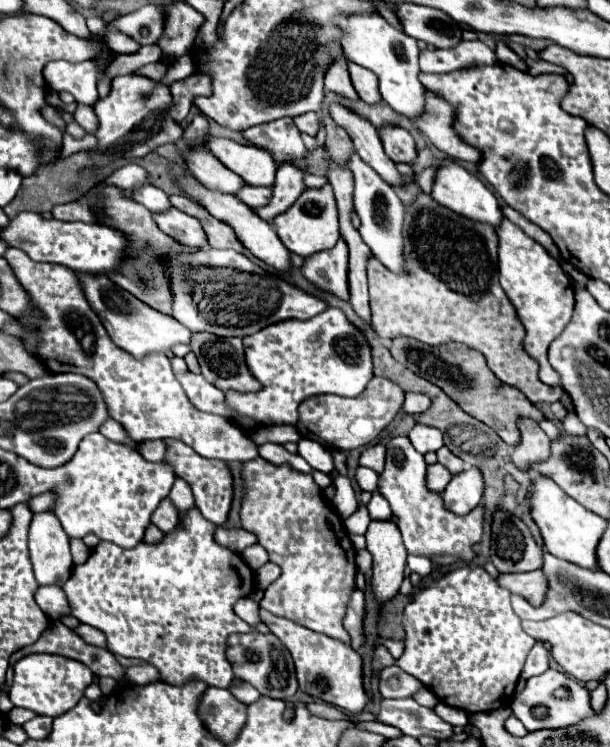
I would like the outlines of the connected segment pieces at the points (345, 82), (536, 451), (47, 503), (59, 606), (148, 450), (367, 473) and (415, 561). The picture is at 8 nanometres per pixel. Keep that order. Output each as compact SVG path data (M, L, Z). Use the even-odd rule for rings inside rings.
M336 56L332 60L332 64L328 66L328 70L324 74L324 86L326 86L326 90L332 90L332 92L336 92L340 96L346 96L346 98L352 98L352 100L358 98L352 82L348 78L346 58L342 58L342 56Z
M520 418L516 422L520 430L520 442L512 450L512 462L520 470L528 470L532 462L548 458L548 442L550 438L544 434L544 430L538 426L538 422L530 418Z
M40 494L40 496L36 496L36 498L32 498L30 502L28 502L28 508L32 510L32 512L44 512L44 510L48 510L52 506L52 494Z
M56 585L40 586L36 590L36 602L44 610L44 614L50 616L52 620L58 620L60 614L70 614L68 600L66 600L62 588L58 588Z
M152 440L152 442L142 442L138 446L138 452L148 458L148 462L160 462L164 458L164 442L162 440Z
M358 468L356 470L356 482L360 486L360 490L368 490L368 492L374 492L376 490L376 482L378 482L378 474L374 470L368 470L368 468Z
M414 554L408 556L408 566L410 566L412 572L418 572L422 578L428 576L430 570L432 570L432 562L428 562L428 558L424 558L424 556L414 556Z

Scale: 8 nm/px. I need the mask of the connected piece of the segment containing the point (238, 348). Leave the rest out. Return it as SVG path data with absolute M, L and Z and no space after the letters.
M196 332L192 334L190 340L190 348L196 354L200 368L202 368L202 376L214 384L216 388L220 388L222 392L234 390L234 392L256 392L260 390L260 382L256 378L252 378L246 360L244 360L244 348L242 348L242 340L240 338L220 338L208 332Z

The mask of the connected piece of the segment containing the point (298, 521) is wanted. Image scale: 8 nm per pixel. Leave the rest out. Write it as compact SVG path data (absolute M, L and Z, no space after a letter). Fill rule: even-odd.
M254 458L250 462L244 462L242 478L246 482L240 510L242 528L254 532L258 536L258 542L266 548L270 562L282 568L280 578L266 588L260 606L276 616L284 616L296 624L302 624L308 630L348 642L348 632L342 626L342 618L354 590L354 550L348 540L348 532L334 512L332 504L324 500L322 490L316 486L310 474L300 474L290 466L272 466L268 462L262 462L262 458Z

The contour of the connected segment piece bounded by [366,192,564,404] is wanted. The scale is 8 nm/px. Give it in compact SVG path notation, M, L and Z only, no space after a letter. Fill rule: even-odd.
M418 194L418 198L410 204L410 206L404 206L404 258L406 258L406 272L404 274L394 274L390 272L388 268L384 268L384 264L370 254L368 258L368 288L370 288L370 306L372 306L372 326L376 330L376 334L384 340L388 338L398 338L398 336L408 336L408 338L414 338L414 340L420 340L424 344L430 344L430 346L440 346L440 344L446 344L446 342L462 342L462 344L468 344L470 348L474 350L480 350L484 356L486 356L486 362L488 362L488 368L496 374L496 378L508 386L514 386L518 388L530 402L556 402L562 398L564 390L560 390L560 386L546 386L538 380L538 366L536 362L532 362L532 358L528 358L520 346L520 340L524 338L524 328L520 326L520 320L516 318L516 310L512 310L512 304L508 302L508 296L504 294L500 282L498 282L498 242L496 242L496 234L494 234L494 228L484 224L484 222L476 222L476 220L470 220L470 218L464 218L444 206L440 206L436 200L430 198L430 194Z

